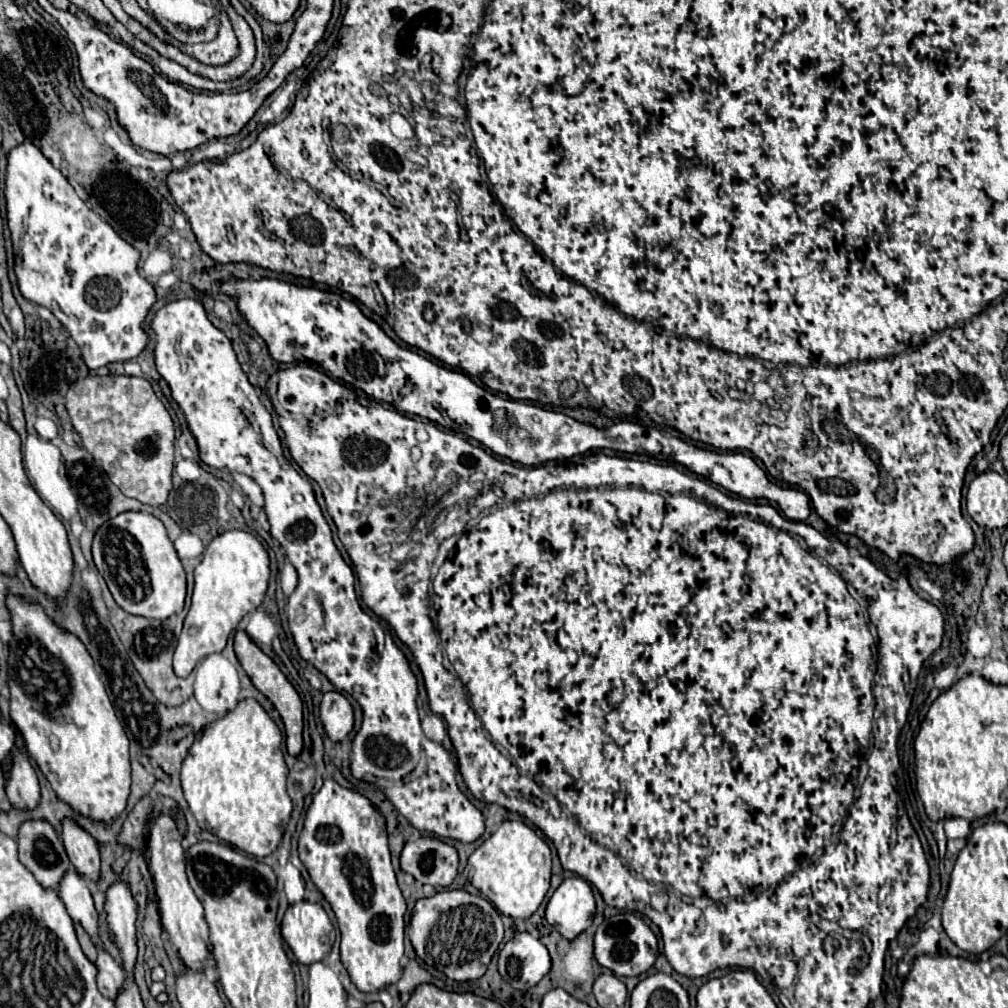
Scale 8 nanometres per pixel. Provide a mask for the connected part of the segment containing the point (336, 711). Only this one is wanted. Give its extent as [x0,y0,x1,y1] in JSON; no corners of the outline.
[320,691,354,741]

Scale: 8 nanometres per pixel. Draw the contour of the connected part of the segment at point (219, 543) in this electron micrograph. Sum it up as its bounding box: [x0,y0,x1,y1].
[174,531,270,677]

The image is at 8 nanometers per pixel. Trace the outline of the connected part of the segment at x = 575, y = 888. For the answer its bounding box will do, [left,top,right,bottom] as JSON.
[546,877,596,939]

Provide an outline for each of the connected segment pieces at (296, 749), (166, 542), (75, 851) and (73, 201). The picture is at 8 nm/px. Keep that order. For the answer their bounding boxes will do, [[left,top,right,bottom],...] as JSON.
[[234,631,302,755],[92,511,186,619],[62,819,100,883],[6,143,156,369]]

